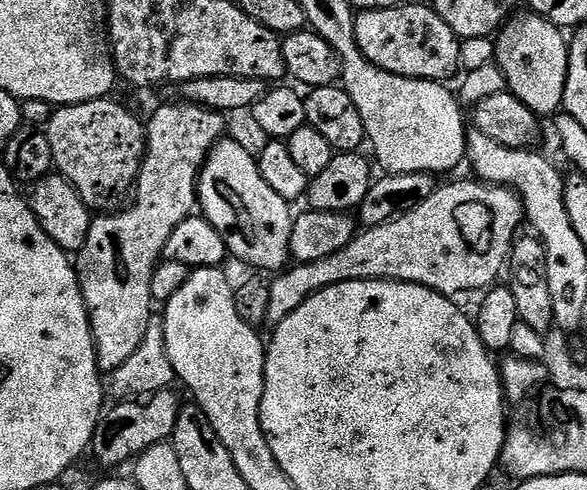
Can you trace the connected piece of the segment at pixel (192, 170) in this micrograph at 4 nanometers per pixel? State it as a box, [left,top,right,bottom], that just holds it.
[73,103,227,374]

